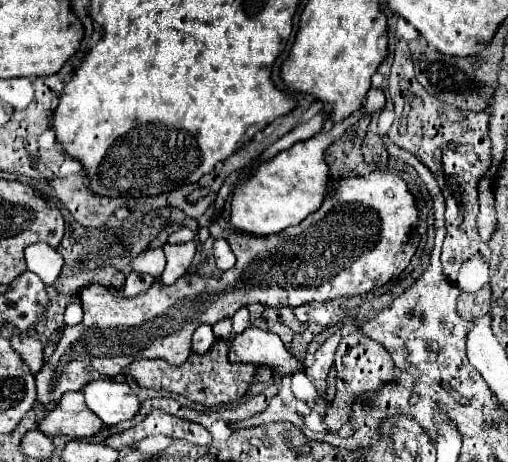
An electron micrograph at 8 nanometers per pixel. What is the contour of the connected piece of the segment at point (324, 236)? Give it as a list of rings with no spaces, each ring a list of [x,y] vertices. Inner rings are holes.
[[[375,171],[365,177],[339,177],[333,181],[333,187],[327,193],[323,205],[305,221],[301,221],[301,225],[267,237],[251,237],[249,233],[233,231],[227,237],[227,243],[231,245],[237,263],[221,277],[183,275],[169,287],[161,285],[161,281],[155,279],[145,293],[129,299],[101,285],[85,287],[79,295],[81,307],[85,311],[83,321],[79,325],[67,325],[63,329],[57,349],[53,351],[49,361],[45,361],[43,369],[35,375],[37,403],[43,407],[55,405],[67,391],[81,391],[89,381],[113,379],[135,359],[159,357],[169,365],[181,365],[191,353],[191,335],[199,325],[215,325],[225,317],[233,317],[233,313],[243,305],[261,303],[267,307],[299,307],[313,301],[327,303],[339,297],[363,295],[377,287],[383,287],[407,269],[411,257],[416,253],[421,241],[419,234],[413,230],[417,223],[419,207],[407,183],[399,175]]]

